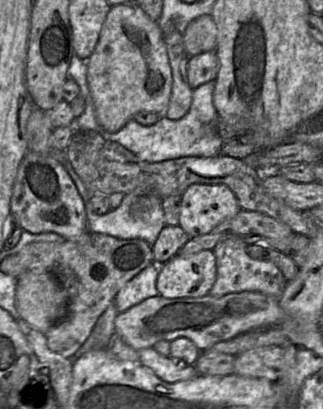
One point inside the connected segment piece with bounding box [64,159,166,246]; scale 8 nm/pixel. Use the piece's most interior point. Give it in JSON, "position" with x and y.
{"position":[120,223]}

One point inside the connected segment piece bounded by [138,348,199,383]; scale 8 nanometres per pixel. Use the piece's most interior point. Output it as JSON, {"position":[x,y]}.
{"position":[169,370]}

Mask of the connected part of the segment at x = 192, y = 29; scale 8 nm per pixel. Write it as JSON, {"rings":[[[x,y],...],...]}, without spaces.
{"rings":[[[201,15],[192,20],[182,34],[185,51],[189,57],[215,51],[217,27],[211,15]]]}

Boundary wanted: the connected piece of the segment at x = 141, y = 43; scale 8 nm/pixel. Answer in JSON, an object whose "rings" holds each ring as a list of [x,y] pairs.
{"rings":[[[130,2],[111,6],[98,43],[86,62],[87,83],[94,103],[95,116],[105,131],[119,131],[141,111],[165,116],[171,96],[172,73],[164,36],[158,22],[153,21],[137,4]]]}

